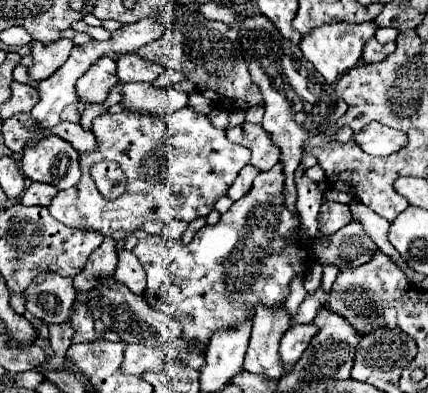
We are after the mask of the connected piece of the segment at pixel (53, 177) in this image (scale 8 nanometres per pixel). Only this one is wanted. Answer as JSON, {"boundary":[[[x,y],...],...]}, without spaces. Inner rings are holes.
{"boundary":[[[48,135],[38,147],[24,149],[22,171],[30,181],[50,183],[56,189],[70,189],[80,179],[78,153],[68,141]]]}

